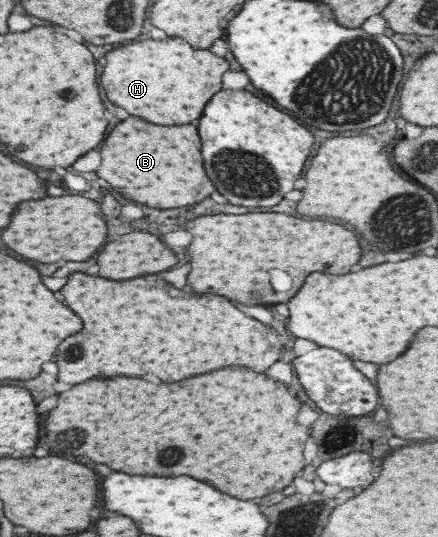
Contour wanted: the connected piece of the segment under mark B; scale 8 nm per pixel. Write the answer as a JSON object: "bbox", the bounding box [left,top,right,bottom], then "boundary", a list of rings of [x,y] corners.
{"bbox":[97,116,215,210],"boundary":[[[133,116],[125,118],[107,134],[99,148],[99,156],[101,164],[97,176],[123,198],[141,202],[149,208],[165,210],[189,206],[215,190],[203,172],[199,138],[191,124],[153,126]]]}

